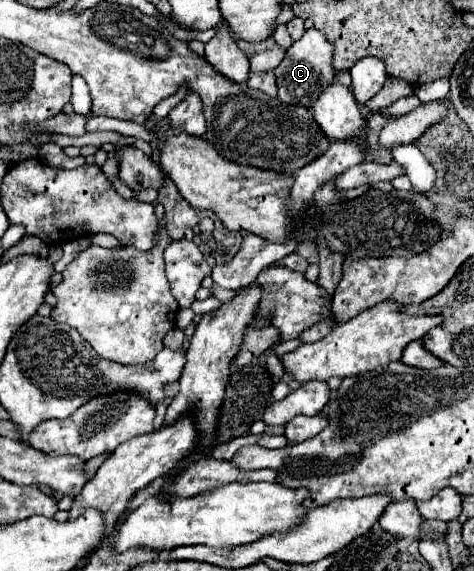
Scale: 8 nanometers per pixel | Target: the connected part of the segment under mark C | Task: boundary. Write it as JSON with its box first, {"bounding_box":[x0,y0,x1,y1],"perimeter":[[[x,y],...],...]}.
{"bounding_box":[276,28,334,108],"perimeter":[[[314,28],[306,30],[300,40],[296,40],[284,60],[276,66],[276,86],[278,86],[278,98],[284,104],[296,104],[310,108],[320,92],[334,80],[334,68],[332,68],[332,44]]]}

